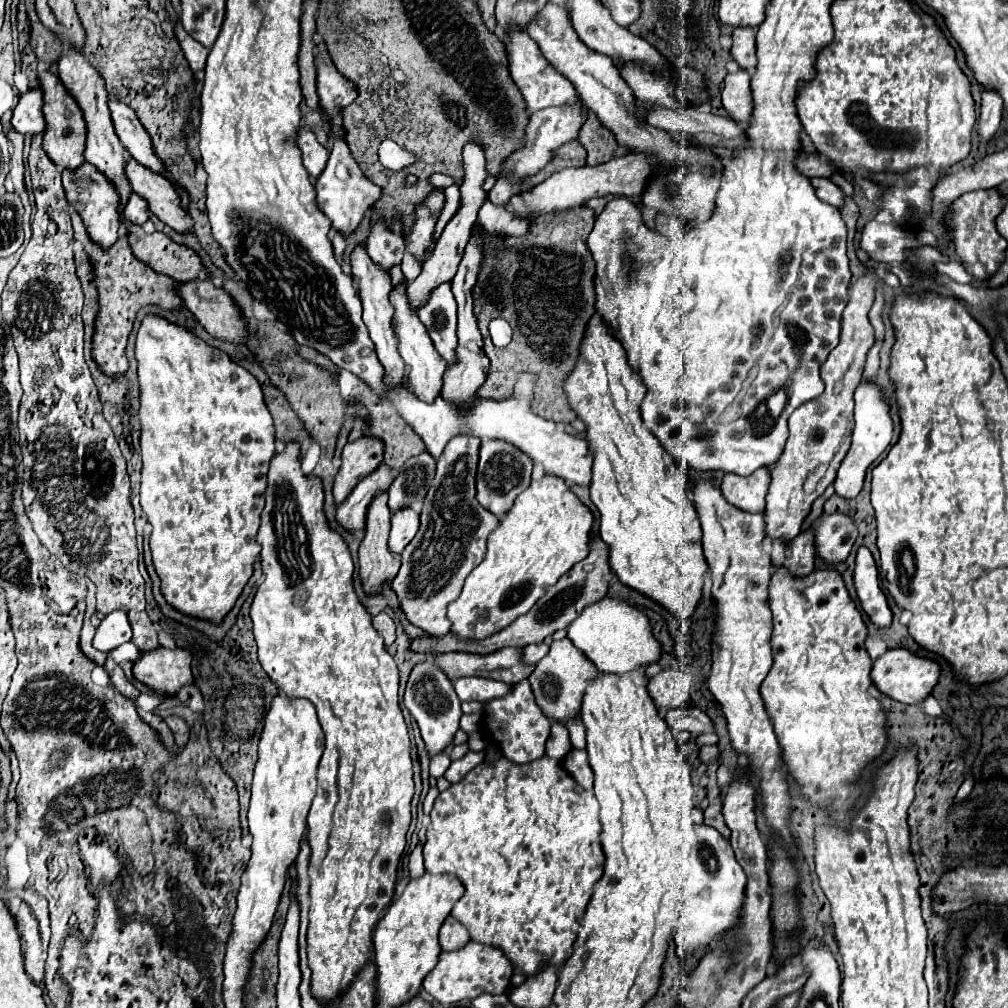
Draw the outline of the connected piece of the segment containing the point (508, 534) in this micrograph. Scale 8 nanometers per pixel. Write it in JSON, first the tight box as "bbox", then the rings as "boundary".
{"bbox":[448,476,592,640],"boundary":[[[544,476],[542,480],[534,480],[530,488],[516,498],[506,518],[488,538],[488,552],[484,560],[468,574],[460,596],[448,604],[448,620],[452,622],[450,632],[454,632],[460,640],[484,640],[486,636],[506,628],[520,614],[526,614],[538,602],[538,598],[544,596],[548,586],[556,584],[564,572],[568,572],[588,554],[588,532],[592,522],[592,510],[570,492],[562,478]]]}

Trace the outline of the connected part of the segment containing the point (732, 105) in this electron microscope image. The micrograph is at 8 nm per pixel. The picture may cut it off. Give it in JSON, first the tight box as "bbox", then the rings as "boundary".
{"bbox":[722,70,754,124],"boundary":[[[746,70],[726,76],[722,90],[722,104],[732,120],[740,120],[746,124],[750,122],[754,112],[754,102],[750,90],[750,76]]]}

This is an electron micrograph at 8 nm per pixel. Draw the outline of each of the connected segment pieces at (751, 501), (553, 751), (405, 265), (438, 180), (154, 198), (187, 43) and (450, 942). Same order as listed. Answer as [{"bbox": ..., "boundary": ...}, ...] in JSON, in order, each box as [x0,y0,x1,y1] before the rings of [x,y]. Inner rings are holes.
[{"bbox":[722,468,770,512],"boundary":[[[758,468],[756,472],[752,472],[750,476],[738,476],[738,474],[724,474],[722,480],[722,494],[724,498],[746,512],[762,512],[766,506],[766,494],[768,494],[768,486],[770,486],[770,470]]]},{"bbox":[546,722,570,760],"boundary":[[[552,722],[552,730],[546,742],[546,756],[554,758],[554,760],[562,760],[568,754],[570,740],[568,740],[568,730],[562,722]]]},{"bbox":[402,254,420,282],"boundary":[[[404,254],[404,258],[402,258],[402,274],[410,282],[420,274],[420,264],[418,264],[418,260],[412,254]]]},{"bbox":[429,173,462,189],"boundary":[[[435,173],[431,175],[431,177],[429,178],[429,181],[434,186],[443,188],[443,189],[448,186],[451,186],[452,184],[458,184],[459,186],[462,185],[462,179],[457,180],[455,178],[451,178],[449,176],[439,174],[439,173]]]},{"bbox":[124,158,190,232],"boundary":[[[134,158],[126,160],[124,174],[132,186],[132,192],[148,202],[148,208],[176,232],[190,232],[190,224],[184,222],[186,212],[180,206],[180,196],[176,194],[170,180],[150,168],[138,164]]]},{"bbox":[176,20,208,78],"boundary":[[[180,20],[178,21],[178,26],[176,26],[176,36],[178,36],[178,40],[180,40],[180,46],[182,46],[184,54],[186,54],[186,60],[190,60],[188,64],[190,64],[190,68],[194,70],[196,78],[202,78],[200,72],[204,70],[208,50],[206,50],[200,42],[196,42],[196,40],[182,28]]]},{"bbox":[440,916,470,950],"boundary":[[[448,916],[440,928],[440,948],[442,950],[458,950],[470,942],[466,928],[452,916]]]}]

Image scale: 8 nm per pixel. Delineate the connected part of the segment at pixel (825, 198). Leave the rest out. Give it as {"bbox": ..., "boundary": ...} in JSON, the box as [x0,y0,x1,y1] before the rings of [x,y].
{"bbox":[810,178,844,208],"boundary":[[[810,178],[810,184],[812,184],[816,196],[818,196],[822,202],[828,202],[828,204],[832,204],[832,206],[836,206],[836,208],[842,206],[844,194],[840,192],[840,188],[838,188],[834,182],[830,182],[828,178]]]}

